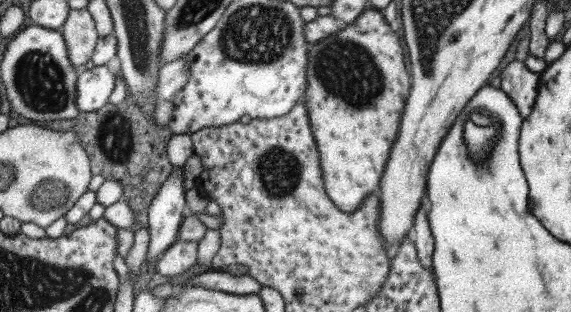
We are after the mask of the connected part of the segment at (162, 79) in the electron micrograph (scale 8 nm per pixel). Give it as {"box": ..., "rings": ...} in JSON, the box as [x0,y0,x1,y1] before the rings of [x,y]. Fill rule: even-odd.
{"box":[154,54,190,101],"rings":[[[188,54],[163,65],[158,72],[154,96],[157,100],[172,101],[186,83],[190,70],[188,69]]]}

